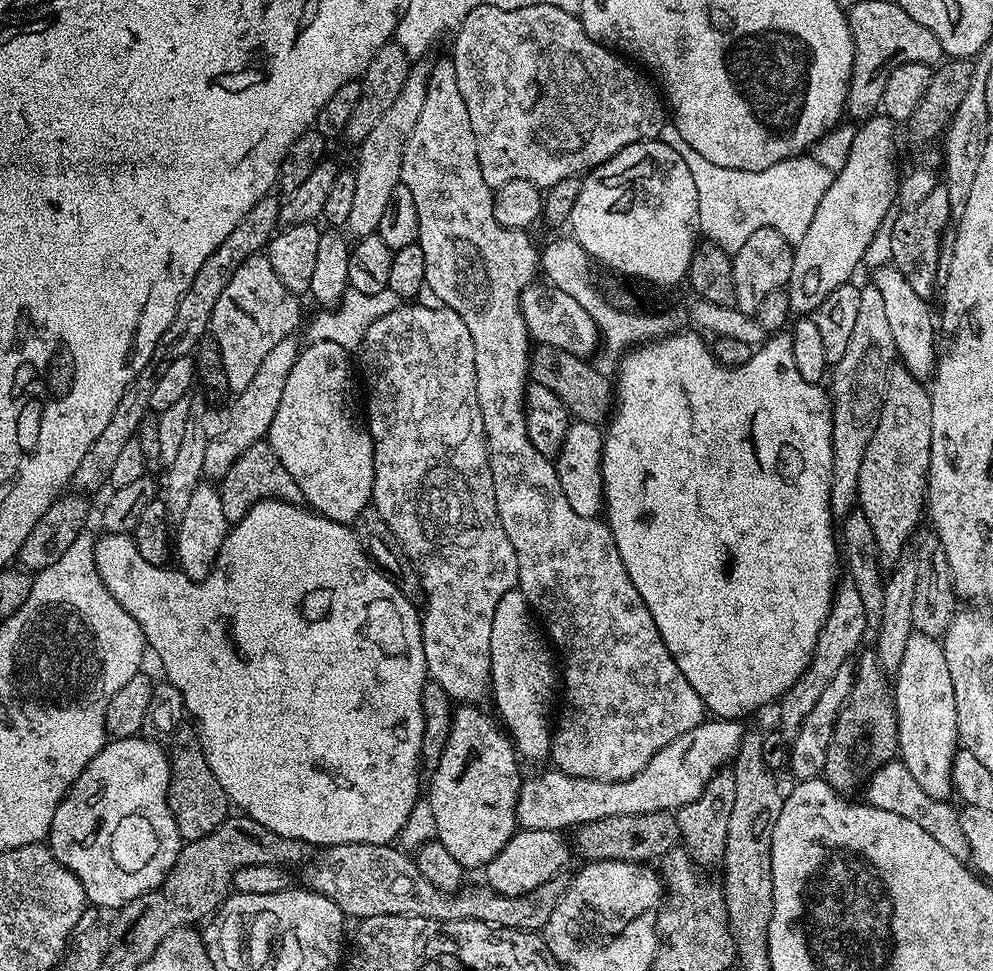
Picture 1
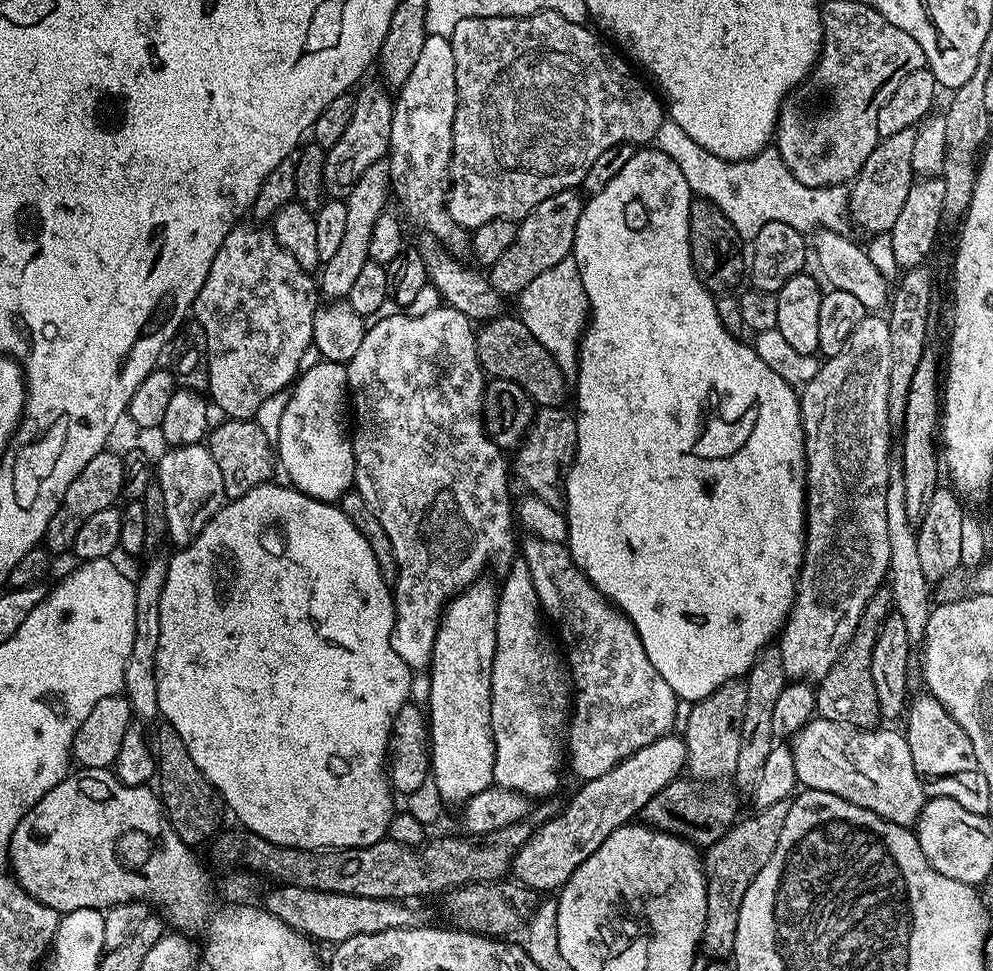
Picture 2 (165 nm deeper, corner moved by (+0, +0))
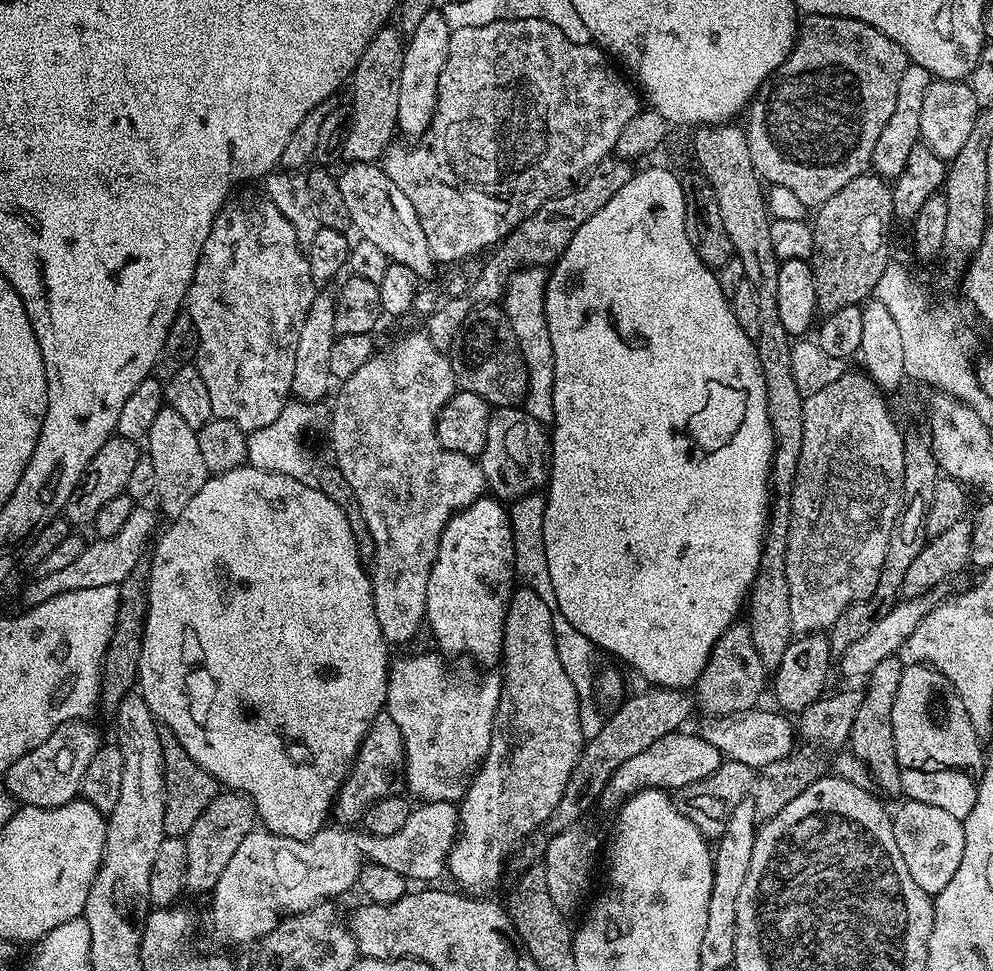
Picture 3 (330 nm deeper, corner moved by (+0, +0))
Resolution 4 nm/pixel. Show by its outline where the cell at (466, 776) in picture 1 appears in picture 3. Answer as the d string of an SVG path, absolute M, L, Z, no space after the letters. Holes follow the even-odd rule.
M481 498L475 500L470 506L466 506L461 512L457 512L456 515L450 517L440 535L438 554L434 558L432 569L430 570L430 582L426 582L426 610L424 614L426 617L426 628L432 631L432 636L436 639L437 645L435 644L435 647L444 654L449 654L448 652L469 652L469 654L484 667L484 670L495 669L502 660L506 614L512 601L512 593L517 580L516 567L514 566L514 538L512 537L512 527L510 526L510 518L508 517L508 508L505 507L501 501L495 498Z

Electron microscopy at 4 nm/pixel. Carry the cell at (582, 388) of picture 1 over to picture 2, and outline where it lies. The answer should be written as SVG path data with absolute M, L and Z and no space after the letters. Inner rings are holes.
M505 314L483 321L476 334L476 349L480 367L489 377L518 382L533 404L540 408L558 408L565 403L564 372L558 362L550 358L546 346L542 346L542 342L538 342L538 338L534 338L515 315Z

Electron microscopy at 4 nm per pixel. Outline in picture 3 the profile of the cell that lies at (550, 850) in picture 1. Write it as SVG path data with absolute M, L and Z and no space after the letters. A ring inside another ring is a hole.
M688 730L671 732L666 734L666 738L658 738L658 742L646 746L642 754L634 754L634 758L622 762L622 766L614 770L610 782L605 786L599 803L616 810L633 792L641 792L644 788L675 790L714 774L714 770L718 770L721 763L720 751L710 746L710 742L703 740L699 734L692 733L691 736Z

